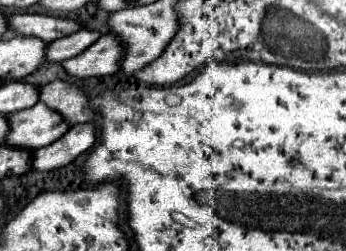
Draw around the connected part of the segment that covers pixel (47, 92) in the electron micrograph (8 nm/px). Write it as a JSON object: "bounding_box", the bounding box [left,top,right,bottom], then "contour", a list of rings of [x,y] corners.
{"bounding_box":[38,80,94,126],"contour":[[[54,80],[46,86],[40,86],[38,92],[40,92],[40,102],[46,104],[48,108],[56,110],[58,114],[62,114],[62,118],[68,122],[68,126],[90,122],[94,116],[90,98],[72,84]]]}

